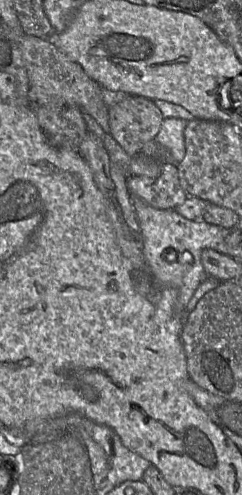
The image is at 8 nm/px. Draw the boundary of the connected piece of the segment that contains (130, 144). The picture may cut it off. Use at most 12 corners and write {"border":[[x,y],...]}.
{"border":[[129,95],[109,108],[109,133],[130,156],[158,134],[151,99]]}

